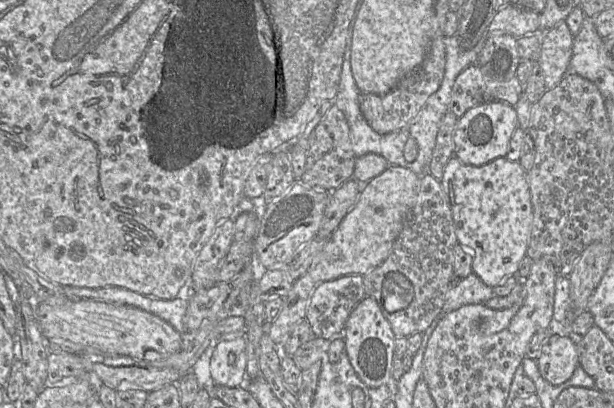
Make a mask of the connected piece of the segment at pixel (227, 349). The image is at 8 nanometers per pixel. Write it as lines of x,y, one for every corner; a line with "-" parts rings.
244,335
217,343
210,360
211,377
215,384
234,388
246,382
246,346

